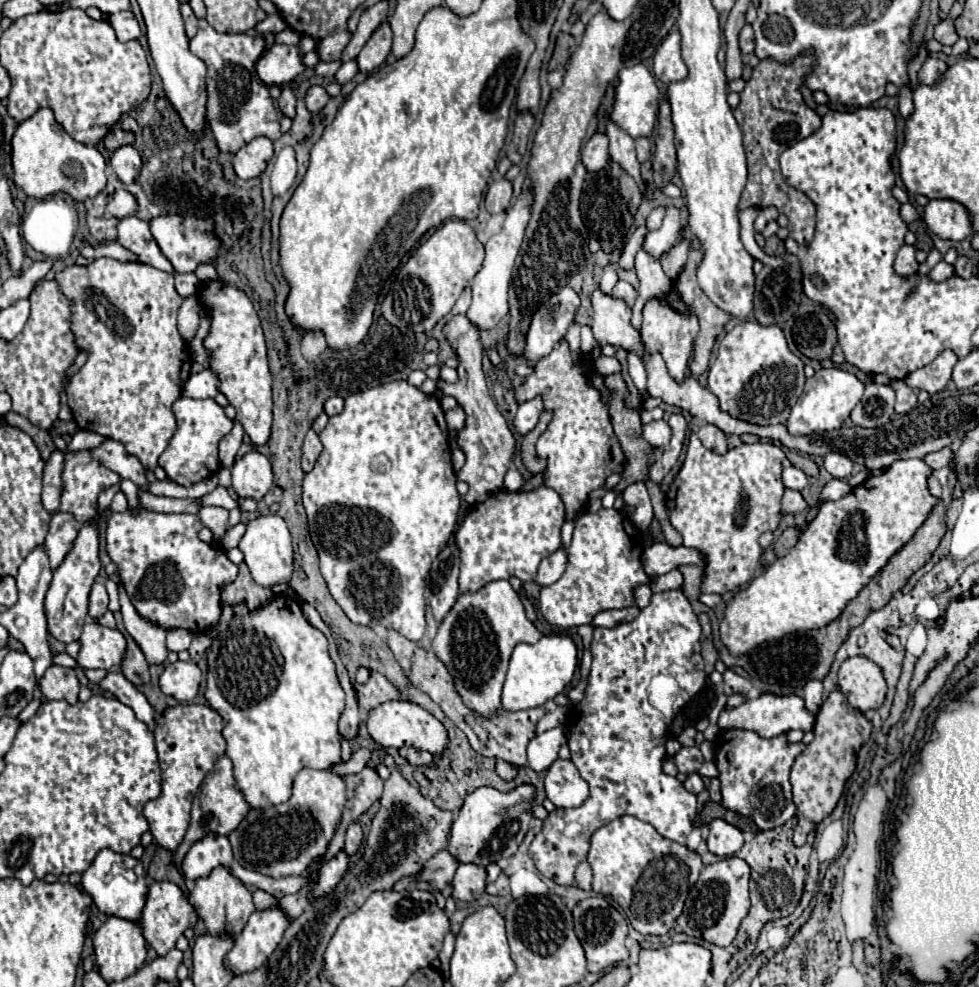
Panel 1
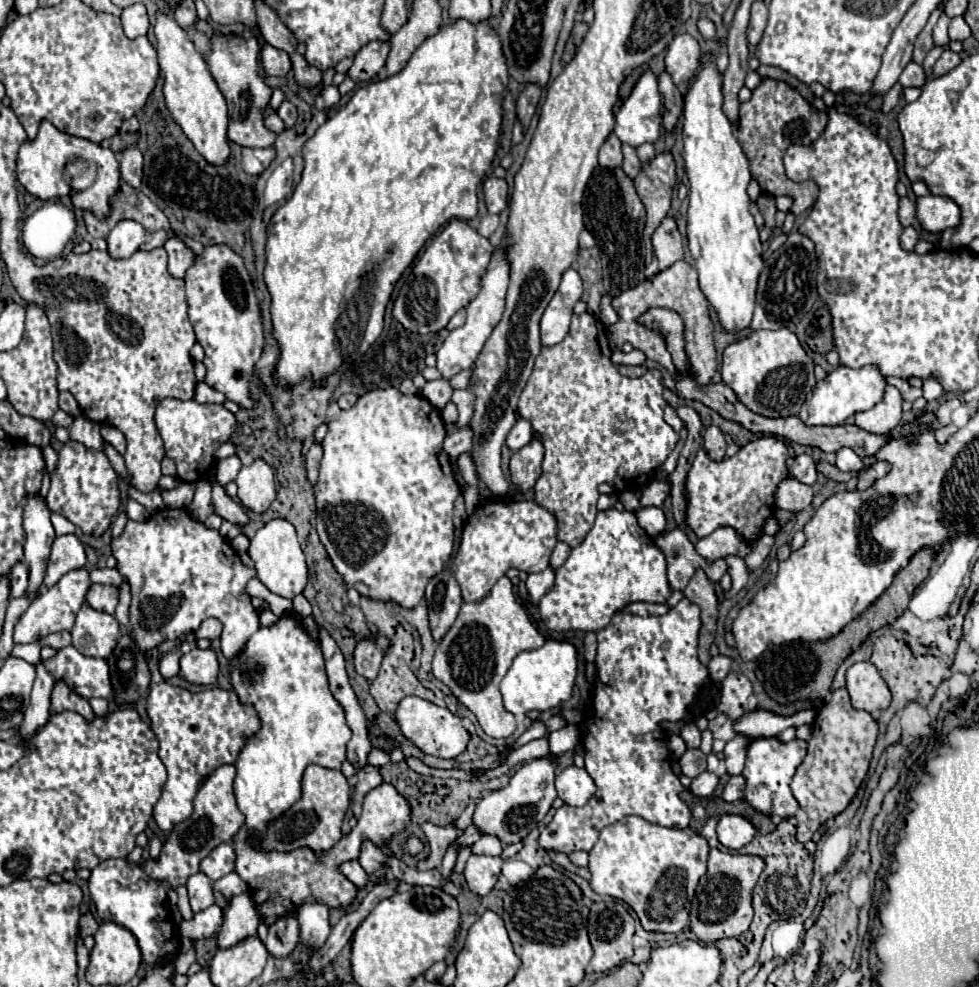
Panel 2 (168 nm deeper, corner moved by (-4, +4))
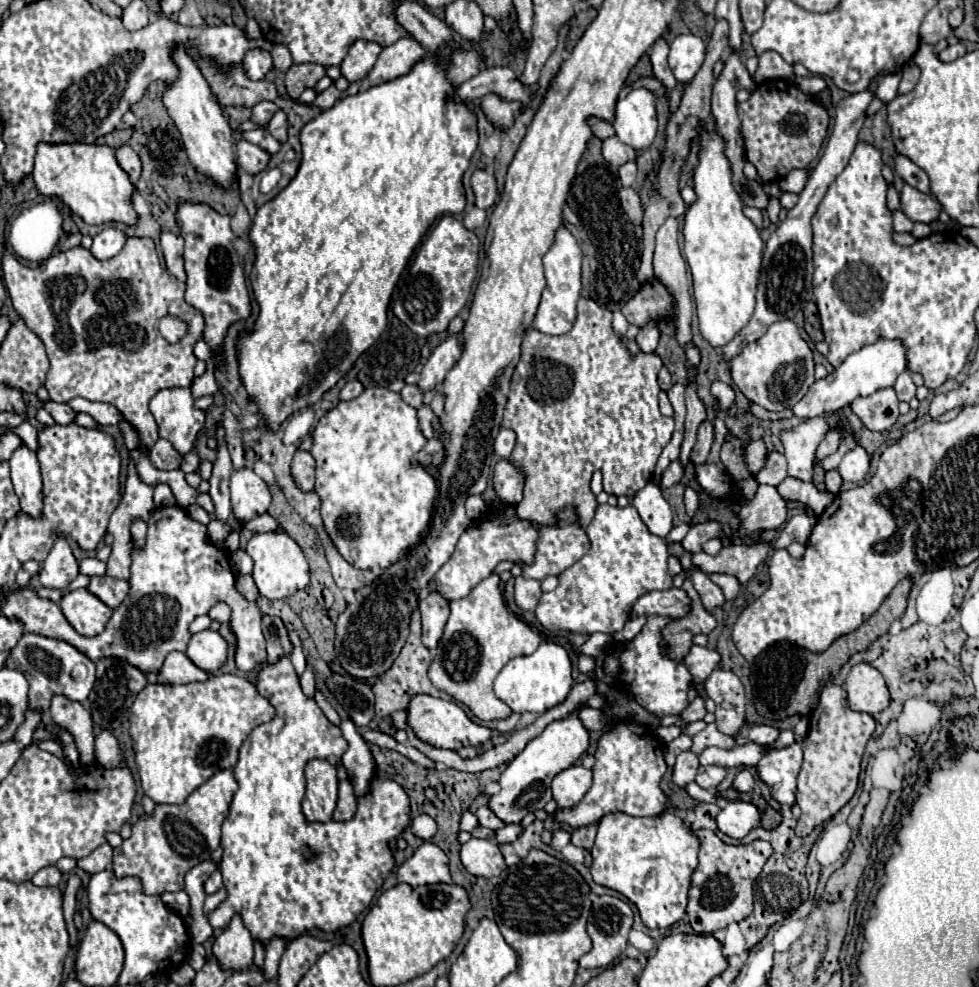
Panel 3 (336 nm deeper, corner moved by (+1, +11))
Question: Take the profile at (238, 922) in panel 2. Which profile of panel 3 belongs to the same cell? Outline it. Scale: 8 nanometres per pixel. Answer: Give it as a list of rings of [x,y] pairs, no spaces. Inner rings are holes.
[[[236,915],[232,923],[214,941],[214,957],[224,971],[246,971],[254,959],[254,941]]]

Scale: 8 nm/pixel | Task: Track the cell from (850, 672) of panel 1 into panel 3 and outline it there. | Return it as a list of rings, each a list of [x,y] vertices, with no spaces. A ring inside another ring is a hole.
[[[868,663],[852,667],[846,677],[844,689],[848,693],[848,705],[852,711],[862,711],[876,717],[890,703],[890,693],[884,683],[884,677]]]

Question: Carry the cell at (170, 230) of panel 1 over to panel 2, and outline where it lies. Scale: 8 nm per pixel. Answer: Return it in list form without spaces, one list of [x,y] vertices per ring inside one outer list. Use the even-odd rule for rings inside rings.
[[[179,236],[167,238],[167,242],[163,244],[163,248],[169,254],[169,272],[175,278],[183,278],[185,272],[189,270],[189,266],[193,266],[193,262],[195,262],[193,250]]]

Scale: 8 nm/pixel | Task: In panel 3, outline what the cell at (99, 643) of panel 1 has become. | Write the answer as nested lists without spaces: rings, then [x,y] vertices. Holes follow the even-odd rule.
[[[88,589],[70,591],[60,601],[60,609],[64,611],[64,617],[72,623],[72,627],[84,637],[100,635],[100,631],[104,631],[110,615],[112,615],[112,609],[108,605],[104,605]]]

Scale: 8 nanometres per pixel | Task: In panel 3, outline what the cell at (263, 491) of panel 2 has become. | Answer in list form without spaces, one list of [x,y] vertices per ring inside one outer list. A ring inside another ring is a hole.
[[[252,469],[234,471],[230,479],[230,497],[238,523],[246,523],[258,515],[264,515],[270,507],[268,485]]]

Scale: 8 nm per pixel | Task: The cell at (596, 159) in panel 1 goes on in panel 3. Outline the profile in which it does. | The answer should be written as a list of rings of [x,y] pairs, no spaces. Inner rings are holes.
[[[616,137],[602,141],[602,155],[614,167],[620,167],[620,165],[636,159],[636,151],[632,151],[632,147],[620,143]]]

